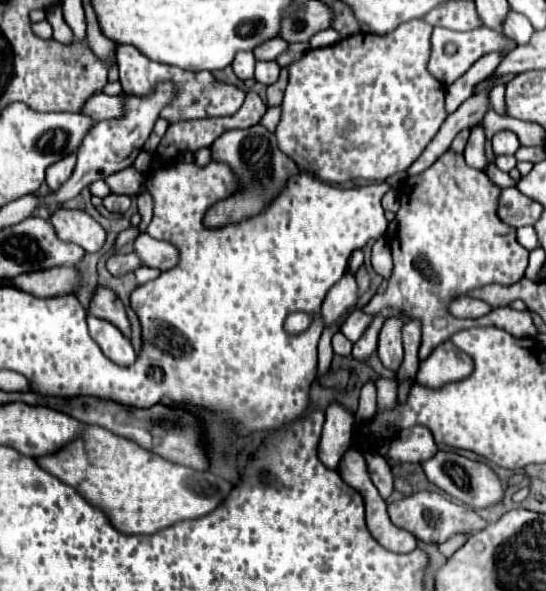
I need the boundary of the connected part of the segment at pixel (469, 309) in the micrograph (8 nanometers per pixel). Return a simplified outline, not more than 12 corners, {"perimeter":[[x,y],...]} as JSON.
{"perimeter":[[459,297],[447,311],[455,317],[483,317],[491,307],[479,299]]}

